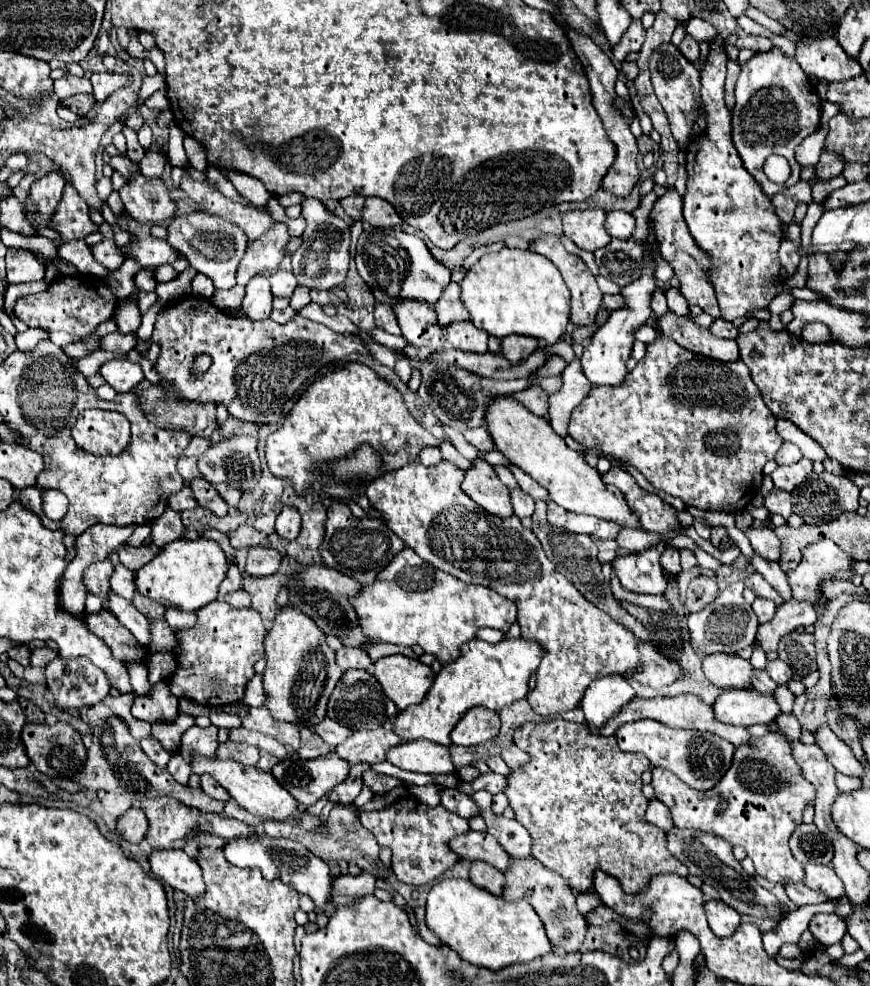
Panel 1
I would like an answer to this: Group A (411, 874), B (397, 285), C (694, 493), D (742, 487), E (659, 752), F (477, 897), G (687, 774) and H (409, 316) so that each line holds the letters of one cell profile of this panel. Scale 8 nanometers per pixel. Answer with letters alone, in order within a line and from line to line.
A
B
C D
E G
F
H

